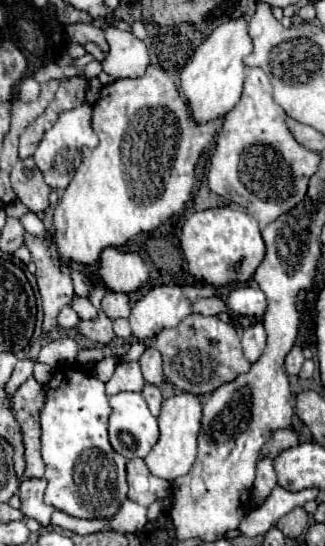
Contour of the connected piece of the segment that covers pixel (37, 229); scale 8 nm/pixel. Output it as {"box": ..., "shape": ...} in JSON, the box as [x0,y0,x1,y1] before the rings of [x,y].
{"box":[19,213,47,237],"shape":[[[25,213],[19,221],[25,227],[25,231],[31,233],[31,235],[35,235],[35,237],[43,237],[47,233],[45,225],[41,223],[41,219],[37,219],[37,215],[33,215],[33,213]]]}

